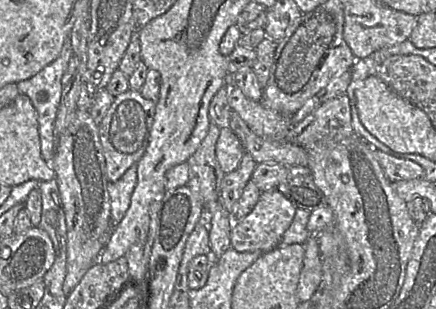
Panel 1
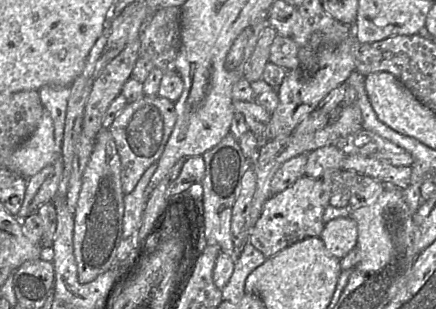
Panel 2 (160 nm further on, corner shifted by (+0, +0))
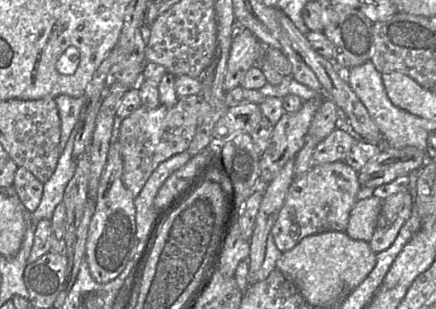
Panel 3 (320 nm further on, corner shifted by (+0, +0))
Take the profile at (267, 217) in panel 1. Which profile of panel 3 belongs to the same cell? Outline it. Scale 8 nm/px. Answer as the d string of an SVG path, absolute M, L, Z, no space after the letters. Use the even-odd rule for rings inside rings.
M343 161L313 167L294 178L270 232L277 248L285 253L307 236L329 231L345 232L360 190L358 172Z

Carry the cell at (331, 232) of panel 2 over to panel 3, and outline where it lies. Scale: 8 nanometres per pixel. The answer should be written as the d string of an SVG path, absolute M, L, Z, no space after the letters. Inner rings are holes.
M371 196L357 201L351 210L345 233L354 240L369 242L373 237L383 200Z

